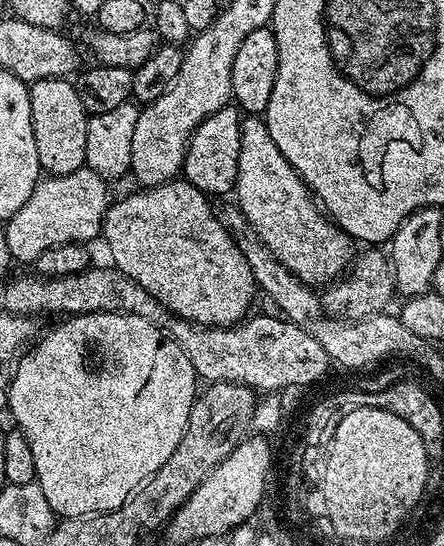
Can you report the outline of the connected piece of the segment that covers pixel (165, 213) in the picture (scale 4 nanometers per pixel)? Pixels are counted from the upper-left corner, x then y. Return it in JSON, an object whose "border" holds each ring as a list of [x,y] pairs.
{"border":[[[185,179],[167,181],[163,185],[153,185],[139,192],[143,193],[131,193],[128,197],[121,198],[120,201],[112,200],[107,207],[101,237],[102,240],[107,240],[107,249],[111,252],[112,259],[110,258],[110,260],[113,262],[114,268],[120,269],[122,273],[129,275],[129,279],[133,279],[141,287],[145,287],[145,291],[149,291],[149,295],[153,295],[153,299],[160,301],[175,316],[186,321],[192,321],[194,325],[225,329],[240,324],[252,312],[251,300],[254,299],[255,293],[257,294],[257,286],[253,279],[253,271],[243,257],[243,251],[236,247],[235,241],[227,232],[226,227],[219,222],[216,206],[211,206],[212,198],[197,187],[190,185]]]}

